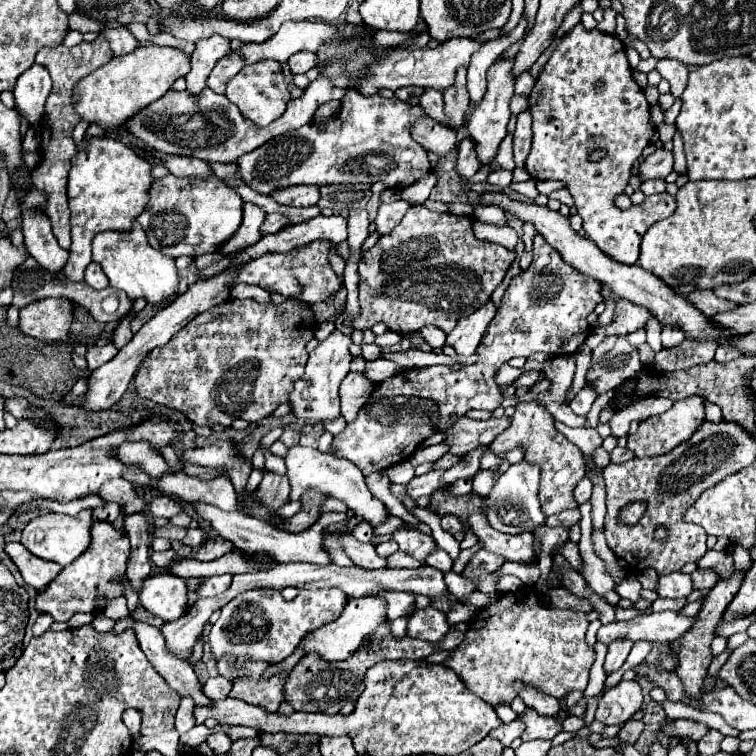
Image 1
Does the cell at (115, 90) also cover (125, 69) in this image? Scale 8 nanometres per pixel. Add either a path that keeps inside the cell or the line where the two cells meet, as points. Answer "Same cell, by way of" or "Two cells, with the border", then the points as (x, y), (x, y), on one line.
Same cell, by way of (124, 80)

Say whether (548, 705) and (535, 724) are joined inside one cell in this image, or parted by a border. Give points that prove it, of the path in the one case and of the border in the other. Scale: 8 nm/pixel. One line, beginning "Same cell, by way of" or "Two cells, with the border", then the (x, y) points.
Two cells, with the border (527, 708), (535, 710), (535, 713), (540, 714), (540, 716), (554, 717)

